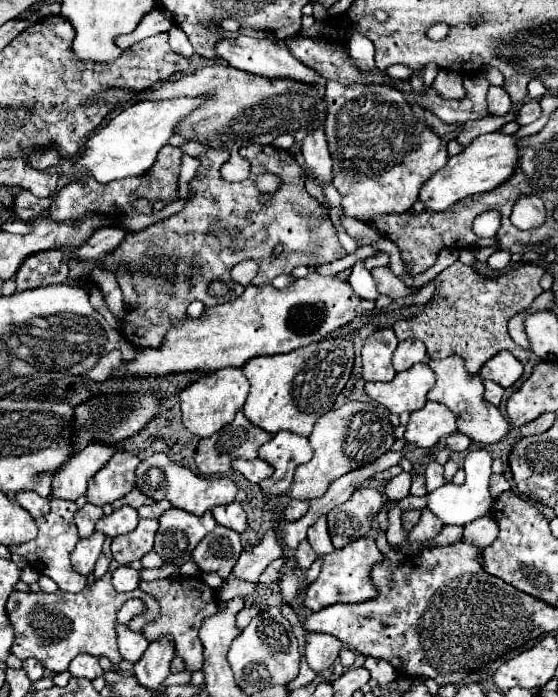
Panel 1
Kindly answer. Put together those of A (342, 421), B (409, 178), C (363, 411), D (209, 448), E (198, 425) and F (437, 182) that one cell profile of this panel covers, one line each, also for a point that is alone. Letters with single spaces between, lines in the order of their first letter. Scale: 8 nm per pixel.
A C
B
D
E
F

